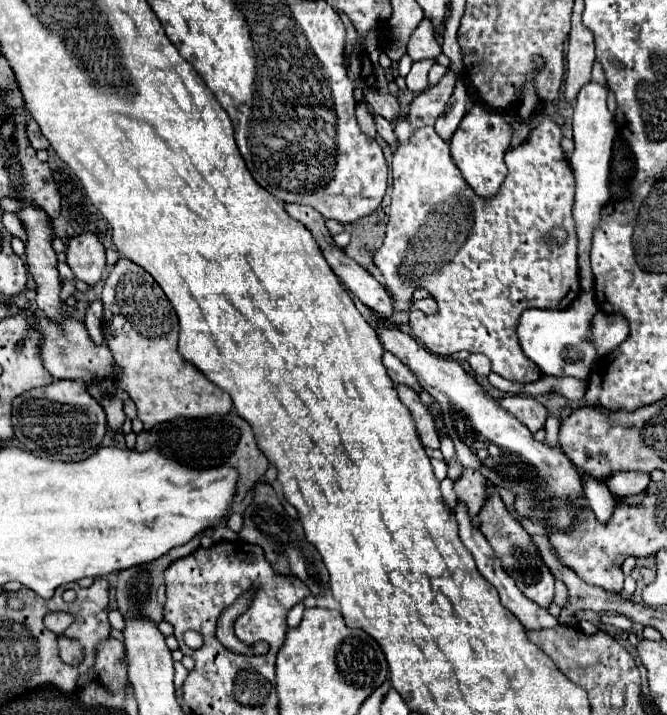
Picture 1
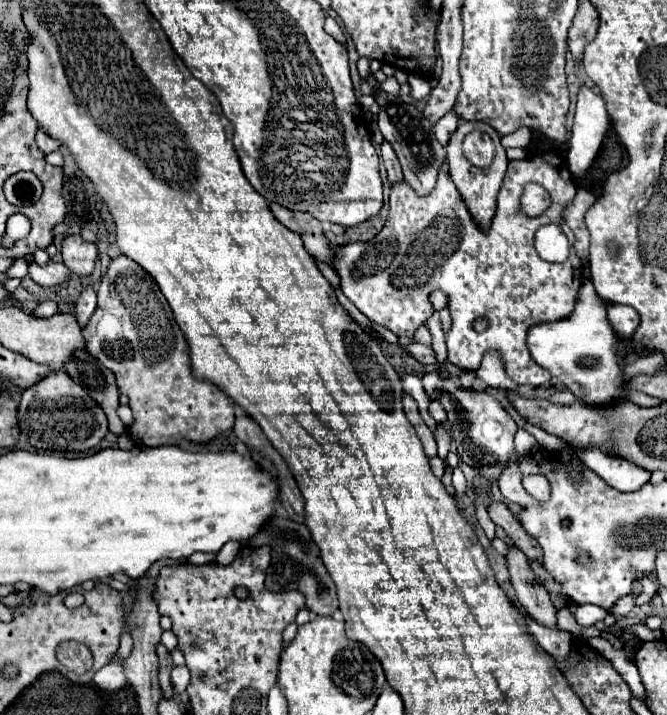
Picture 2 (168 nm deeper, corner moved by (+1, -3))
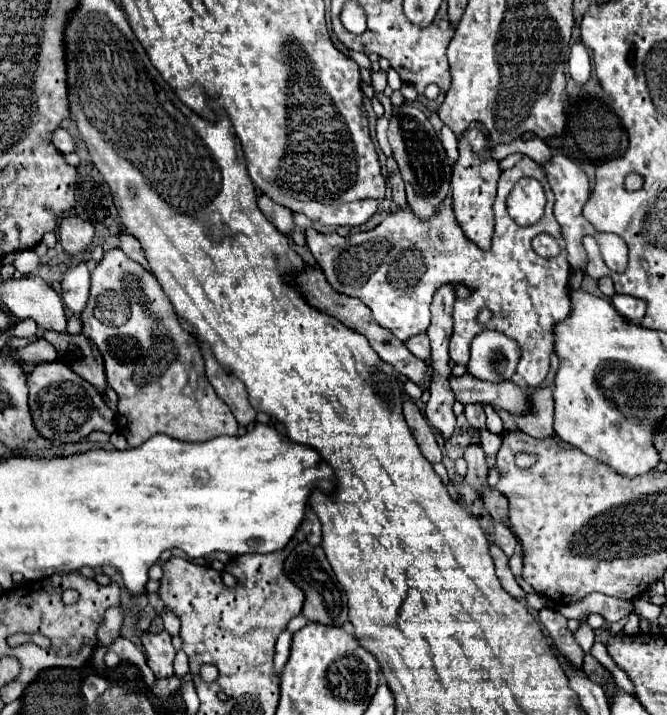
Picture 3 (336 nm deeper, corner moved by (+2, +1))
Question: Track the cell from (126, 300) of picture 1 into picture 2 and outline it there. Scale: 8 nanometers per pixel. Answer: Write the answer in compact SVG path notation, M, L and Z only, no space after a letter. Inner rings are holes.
M125 255L111 259L111 265L101 277L97 297L97 309L91 315L89 323L83 327L85 347L93 357L97 357L107 369L115 373L119 391L129 397L133 423L127 427L127 431L131 439L143 443L145 447L175 445L181 439L187 439L191 443L207 443L233 429L235 405L231 405L231 399L219 387L193 375L185 335L175 323L173 311L159 291L155 279L143 267L139 267Z

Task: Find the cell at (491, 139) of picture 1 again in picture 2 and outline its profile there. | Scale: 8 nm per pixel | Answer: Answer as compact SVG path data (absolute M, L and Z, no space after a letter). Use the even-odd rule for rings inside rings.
M461 121L459 127L457 127L457 131L455 131L455 135L451 137L451 141L449 141L449 145L447 145L447 163L449 163L449 171L451 171L451 181L453 181L455 187L459 189L459 193L461 193L461 197L463 197L463 201L465 201L465 205L467 205L471 217L473 217L473 221L475 221L481 229L489 229L491 219L493 219L495 209L497 209L497 193L499 193L499 189L501 189L501 185L503 185L503 177L505 177L507 163L509 163L507 157L505 157L505 149L503 149L503 145L501 145L501 137L499 137L497 131L495 131L493 127L489 127L487 123L481 123L481 121ZM473 129L481 129L481 131L485 131L487 135L491 135L491 139L493 139L493 143L495 143L495 147L497 147L495 159L493 159L493 163L491 163L487 169L481 169L481 167L471 165L471 163L467 161L467 157L463 155L461 143L463 143L465 135L471 133Z

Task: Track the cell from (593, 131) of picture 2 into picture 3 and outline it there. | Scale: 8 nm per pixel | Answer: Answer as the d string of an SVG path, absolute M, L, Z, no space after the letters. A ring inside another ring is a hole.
M578 43L572 47L570 51L570 59L568 59L568 65L570 65L570 75L572 79L578 83L578 85L586 85L588 79L590 79L590 57L588 57L588 49Z

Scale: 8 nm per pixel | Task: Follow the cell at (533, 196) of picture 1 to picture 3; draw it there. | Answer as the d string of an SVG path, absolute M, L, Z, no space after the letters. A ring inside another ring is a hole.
M524 157L520 163L516 163L512 169L502 171L500 181L498 181L498 195L496 195L496 203L493 205L494 213L496 213L496 231L492 237L492 247L488 251L482 251L480 247L476 247L472 241L466 239L466 235L462 233L462 227L458 225L456 217L454 217L454 209L452 209L452 197L448 195L438 211L434 213L434 217L430 219L420 219L414 215L414 211L406 205L402 209L394 209L390 211L384 221L372 229L372 231L364 231L364 233L352 233L346 239L330 233L318 233L316 229L306 229L306 241L308 247L314 255L314 259L318 259L318 265L322 267L328 283L338 291L344 293L348 297L356 297L360 301L366 303L366 307L372 311L372 317L376 317L376 323L380 323L382 327L390 329L400 341L406 341L412 335L424 333L430 325L431 313L430 303L432 303L432 295L436 293L436 289L442 283L462 283L466 285L472 293L468 299L460 299L456 303L456 313L454 313L454 333L450 339L450 357L456 365L466 365L470 359L470 341L474 339L474 335L482 333L486 327L494 329L494 331L502 331L506 337L514 339L520 347L520 363L516 367L516 373L530 385L530 387L538 387L548 369L550 369L550 355L552 355L552 325L556 325L558 321L564 321L570 315L570 291L568 291L568 279L570 279L570 265L568 259L564 255L564 251L554 257L554 259L544 259L540 255L536 255L536 251L532 249L532 239L538 233L552 233L560 247L564 247L562 243L562 233L560 233L560 225L554 219L552 213L554 207L554 193L548 185L546 173L544 169L532 161L530 157ZM520 177L534 177L542 183L548 203L546 203L546 213L544 217L528 227L518 225L516 221L512 221L512 217L506 211L506 197L512 191L512 185L520 179ZM480 309L490 309L492 311L492 321L488 325L478 325L476 323L476 313Z

